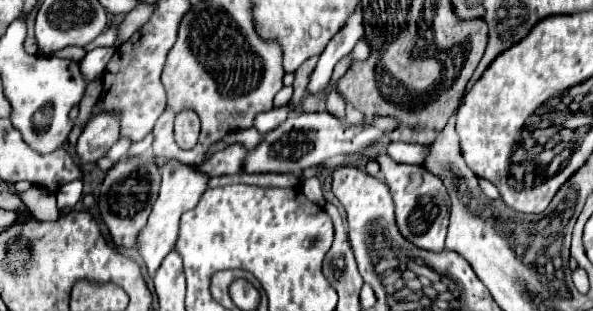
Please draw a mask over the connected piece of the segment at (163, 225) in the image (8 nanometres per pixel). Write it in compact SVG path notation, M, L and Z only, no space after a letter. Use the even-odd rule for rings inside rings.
M171 159L161 169L161 175L163 175L163 181L161 181L159 197L157 197L157 201L153 205L153 211L151 211L145 227L137 235L137 245L135 245L139 255L141 255L141 259L145 261L147 273L151 277L159 269L161 261L173 251L173 241L177 239L177 225L179 225L181 215L197 205L197 201L201 199L201 195L207 189L207 181L209 181L209 177L205 177L203 173L195 173L195 167L183 165L183 163L175 161L175 159Z

